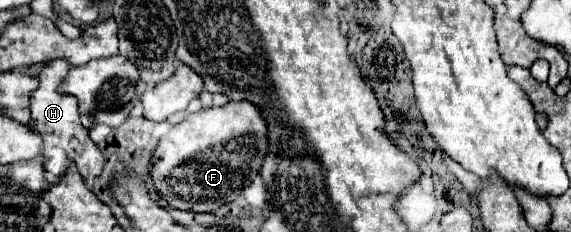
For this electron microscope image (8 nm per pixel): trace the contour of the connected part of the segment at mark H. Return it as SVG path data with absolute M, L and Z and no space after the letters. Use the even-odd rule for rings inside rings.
M55 59L55 61L45 63L41 67L41 71L37 75L39 87L31 95L31 123L29 123L29 131L43 139L43 145L45 145L45 151L43 151L45 169L53 177L63 175L65 167L69 165L69 161L75 161L79 173L85 179L91 179L91 177L97 177L101 173L101 169L103 169L103 155L97 149L97 145L89 139L89 131L81 123L77 99L73 95L59 93L59 87L61 87L61 83L65 83L67 73L69 73L69 63L65 59Z

